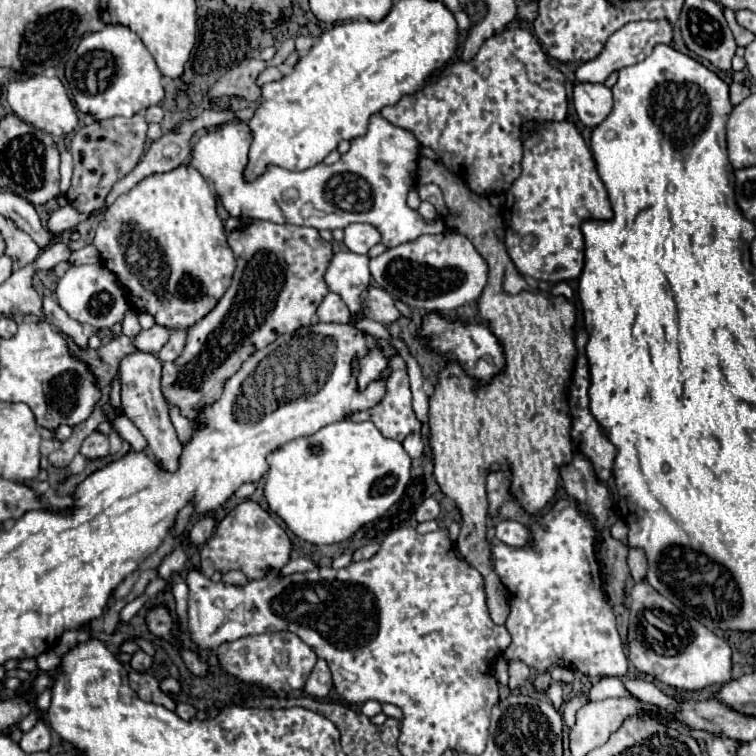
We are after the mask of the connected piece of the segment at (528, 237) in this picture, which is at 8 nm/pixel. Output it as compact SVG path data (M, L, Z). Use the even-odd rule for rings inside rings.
M546 122L538 126L536 132L524 134L524 158L522 174L510 186L504 204L506 216L506 252L512 254L512 262L522 276L532 276L534 280L562 282L580 278L584 268L582 252L582 232L580 226L586 220L612 220L614 212L608 202L608 192L596 172L592 152L584 144L580 132L570 122Z

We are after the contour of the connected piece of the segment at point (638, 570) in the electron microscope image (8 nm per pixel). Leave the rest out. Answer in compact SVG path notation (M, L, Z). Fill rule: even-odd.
M634 548L630 550L628 568L630 568L630 574L636 582L646 576L646 558L642 558L642 550L634 550Z

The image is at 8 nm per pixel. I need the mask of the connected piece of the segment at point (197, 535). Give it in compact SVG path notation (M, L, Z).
M208 514L206 518L198 518L190 530L190 544L204 544L216 528L216 518Z

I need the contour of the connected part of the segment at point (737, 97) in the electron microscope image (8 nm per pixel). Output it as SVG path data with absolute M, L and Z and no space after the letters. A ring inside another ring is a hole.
M736 82L730 84L730 102L732 102L732 106L740 104L748 96L750 96L750 90L744 84L736 84Z

